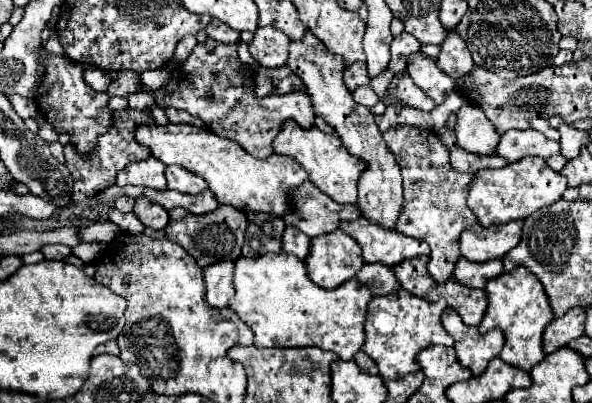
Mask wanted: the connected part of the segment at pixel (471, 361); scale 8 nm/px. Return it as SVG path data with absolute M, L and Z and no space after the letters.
M447 308L441 314L441 322L443 328L447 330L447 334L451 334L455 338L455 354L461 366L469 368L473 372L473 376L479 376L485 372L487 364L491 358L495 358L503 344L503 332L493 328L485 334L481 334L475 326L465 326L463 320L459 318L459 314L455 314L455 310Z

